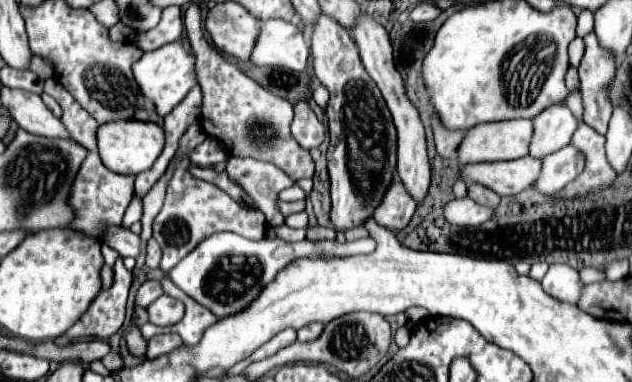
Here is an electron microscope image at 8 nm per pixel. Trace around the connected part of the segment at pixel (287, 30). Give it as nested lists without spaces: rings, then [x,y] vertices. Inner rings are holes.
[[[270,18],[260,24],[258,42],[250,54],[252,64],[280,66],[300,72],[308,66],[308,58],[310,46],[304,34],[292,22]]]

